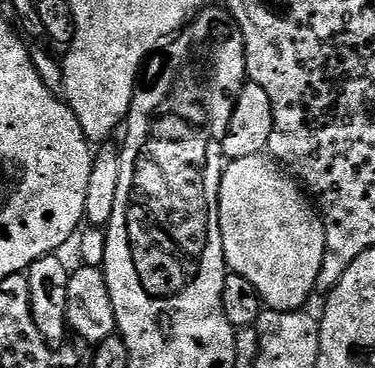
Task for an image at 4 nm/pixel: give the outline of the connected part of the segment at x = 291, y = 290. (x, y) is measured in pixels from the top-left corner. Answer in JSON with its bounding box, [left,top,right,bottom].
[218,155,326,313]

